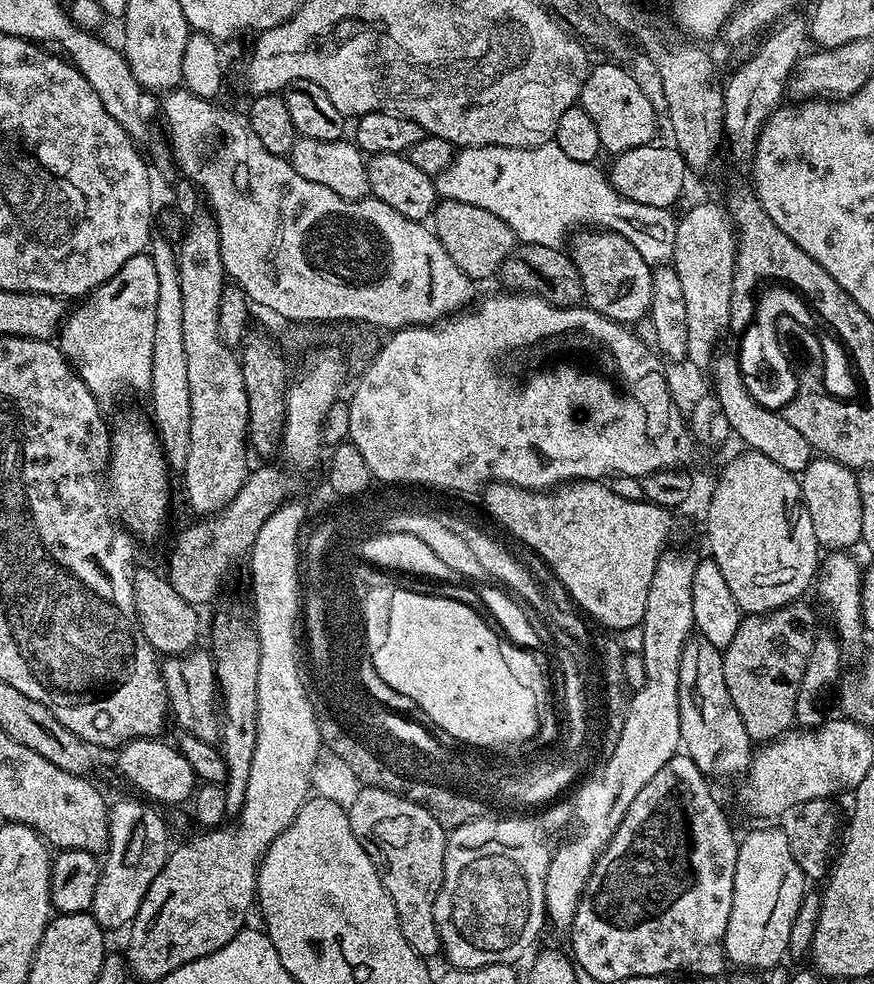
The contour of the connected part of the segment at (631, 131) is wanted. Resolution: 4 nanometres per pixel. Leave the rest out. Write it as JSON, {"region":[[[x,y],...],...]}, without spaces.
{"region":[[[604,62],[589,71],[586,82],[580,91],[578,104],[590,114],[598,136],[601,149],[605,153],[619,154],[634,150],[643,144],[651,144],[656,136],[656,108],[644,88],[630,73],[616,62]]]}

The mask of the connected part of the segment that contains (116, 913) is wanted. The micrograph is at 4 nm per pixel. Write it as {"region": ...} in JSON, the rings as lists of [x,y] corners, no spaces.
{"region":[[[120,800],[111,805],[108,813],[108,851],[102,860],[98,890],[94,890],[90,909],[93,918],[105,930],[124,930],[131,925],[138,914],[138,906],[142,906],[142,898],[146,898],[146,890],[150,890],[150,882],[158,878],[168,860],[168,828],[155,812],[157,809],[151,803],[140,800]]]}

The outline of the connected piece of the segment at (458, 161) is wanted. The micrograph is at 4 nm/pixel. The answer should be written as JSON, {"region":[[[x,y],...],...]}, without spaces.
{"region":[[[554,142],[533,148],[482,146],[481,148],[460,148],[456,157],[450,162],[450,166],[438,173],[434,179],[437,197],[454,202],[466,202],[466,206],[478,206],[482,210],[490,210],[490,214],[502,218],[502,222],[506,222],[506,226],[514,230],[520,244],[558,248],[573,233],[587,226],[592,230],[618,233],[622,238],[626,238],[626,242],[630,242],[630,246],[634,246],[638,254],[642,254],[642,258],[653,266],[671,261],[674,254],[677,217],[672,217],[673,213],[666,208],[642,206],[642,202],[630,202],[630,198],[614,190],[605,169],[596,167],[595,163],[574,161]]]}

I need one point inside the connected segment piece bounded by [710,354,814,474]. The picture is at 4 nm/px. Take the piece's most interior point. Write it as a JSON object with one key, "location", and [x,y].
{"location":[765,431]}

